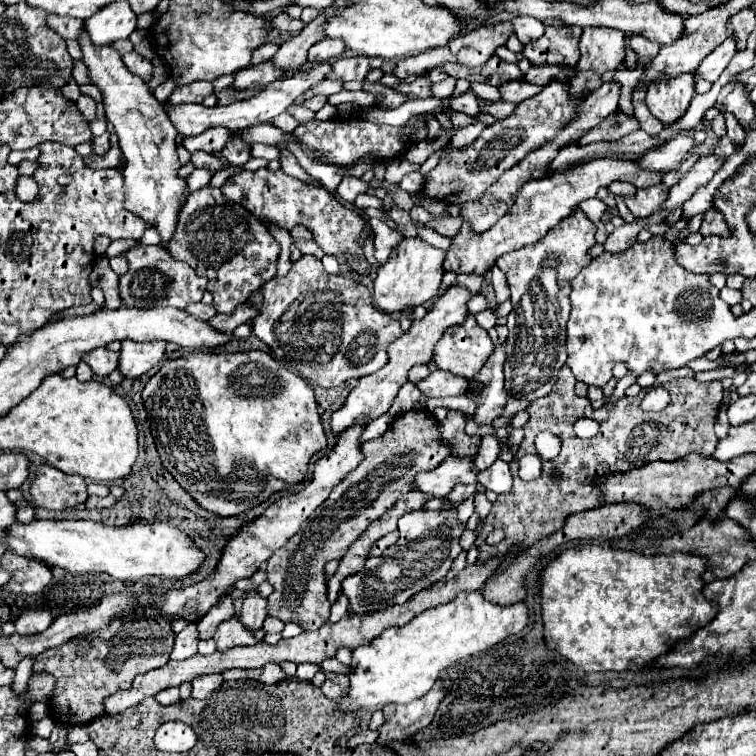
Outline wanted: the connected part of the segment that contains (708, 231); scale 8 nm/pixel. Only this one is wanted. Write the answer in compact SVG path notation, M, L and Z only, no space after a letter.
M708 209L704 215L702 215L702 225L700 225L700 233L702 235L726 235L728 233L728 227L724 223L724 217L716 211L716 209Z

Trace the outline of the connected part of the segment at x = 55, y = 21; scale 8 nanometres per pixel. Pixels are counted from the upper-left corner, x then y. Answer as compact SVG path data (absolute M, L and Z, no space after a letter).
M48 13L46 23L62 37L62 39L78 39L78 33L84 27L84 21L78 21L74 17L58 17L54 13Z

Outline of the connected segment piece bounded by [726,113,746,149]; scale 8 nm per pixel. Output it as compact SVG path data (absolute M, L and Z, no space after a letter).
M726 113L726 129L728 129L730 141L740 149L740 147L744 145L744 141L746 141L746 133L744 133L742 125L738 125L738 121L734 121L734 119L730 117L730 113Z

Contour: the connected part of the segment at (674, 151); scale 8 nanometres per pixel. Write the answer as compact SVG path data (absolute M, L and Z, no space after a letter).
M678 133L676 137L664 141L656 149L646 151L642 157L634 157L632 161L644 171L666 173L666 171L680 167L680 163L688 157L692 145L694 145L694 139L690 135Z

